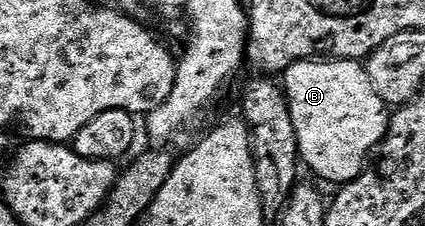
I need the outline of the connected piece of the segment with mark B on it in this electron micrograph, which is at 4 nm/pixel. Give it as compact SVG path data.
M316 58L304 59L288 67L283 72L283 90L289 101L289 112L295 125L302 164L306 168L310 167L319 178L337 183L336 185L344 185L360 177L371 156L380 148L389 131L391 111L383 97L375 93L375 85L371 85L368 70L358 60L330 58L325 61L329 63L317 62Z

